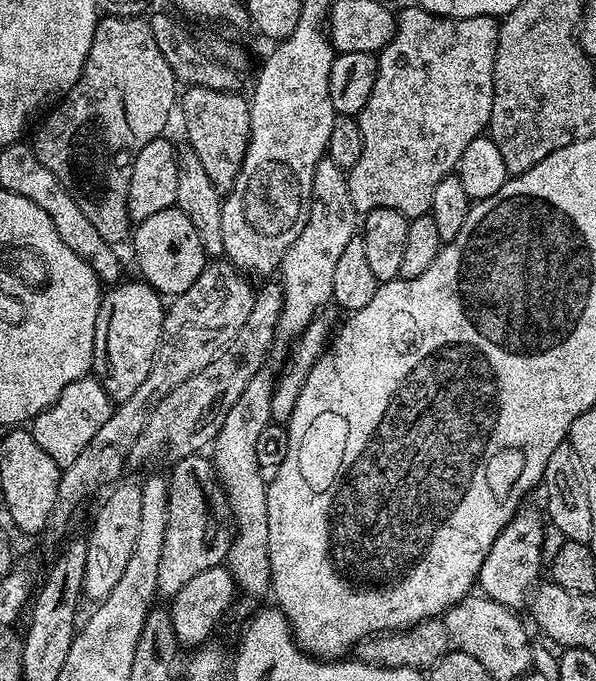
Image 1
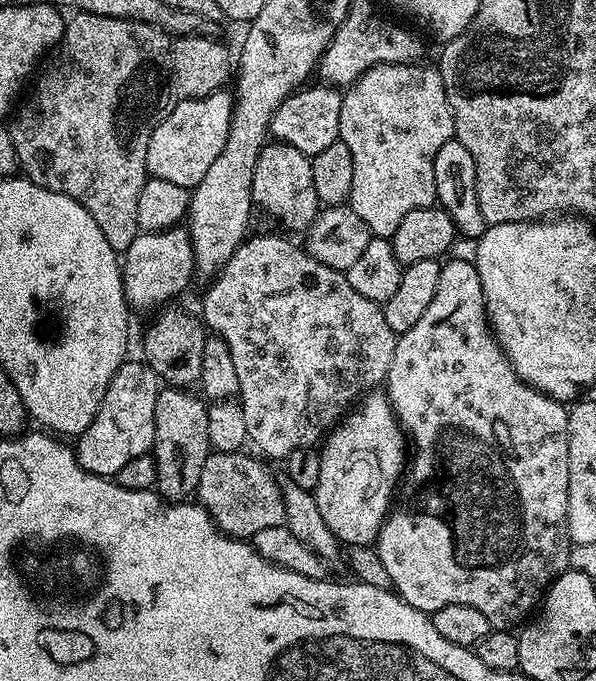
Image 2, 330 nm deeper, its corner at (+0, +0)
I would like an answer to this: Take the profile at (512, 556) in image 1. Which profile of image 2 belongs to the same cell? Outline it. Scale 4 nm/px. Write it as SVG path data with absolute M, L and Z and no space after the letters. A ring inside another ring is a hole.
M471 259L447 260L441 263L438 290L434 293L434 299L430 301L430 306L426 306L422 318L418 318L415 326L399 333L394 358L390 362L386 395L411 447L412 444L416 447L416 453L413 456L411 453L410 463L406 468L406 479L399 489L398 499L392 511L388 513L384 525L380 527L380 533L376 535L374 549L390 576L391 587L396 595L419 612L431 614L442 610L442 606L455 604L474 606L474 610L482 610L482 614L486 614L486 622L490 622L493 630L512 630L517 627L516 623L519 625L533 615L534 609L541 603L550 585L570 568L569 556L574 545L568 536L566 522L566 490L570 490L570 446L566 434L568 408L554 397L530 387L513 370L512 363L500 349L500 344L488 325L482 282L478 278L475 263Z

